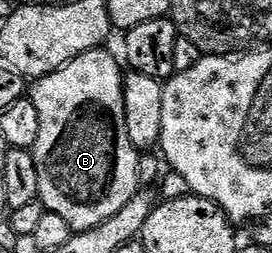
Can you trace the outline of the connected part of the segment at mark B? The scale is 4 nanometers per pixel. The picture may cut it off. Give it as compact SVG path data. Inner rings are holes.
M108 49L82 53L62 69L35 80L30 87L30 98L42 121L38 141L31 148L38 169L38 199L44 204L45 211L53 211L58 213L58 217L63 217L72 226L73 232L89 231L102 225L117 215L122 205L126 205L126 201L130 201L130 197L134 197L142 187L141 152L130 141L130 133L126 133L125 72L120 71L121 60L117 59Z

